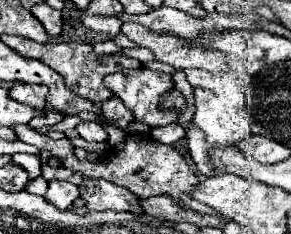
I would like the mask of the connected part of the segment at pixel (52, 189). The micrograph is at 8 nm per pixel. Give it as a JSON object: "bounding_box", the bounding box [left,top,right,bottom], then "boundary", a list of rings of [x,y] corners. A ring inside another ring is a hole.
{"bounding_box":[44,180,80,210],"boundary":[[[50,180],[48,190],[44,194],[44,198],[60,210],[66,210],[78,196],[80,196],[78,186],[70,184],[66,180]]]}

